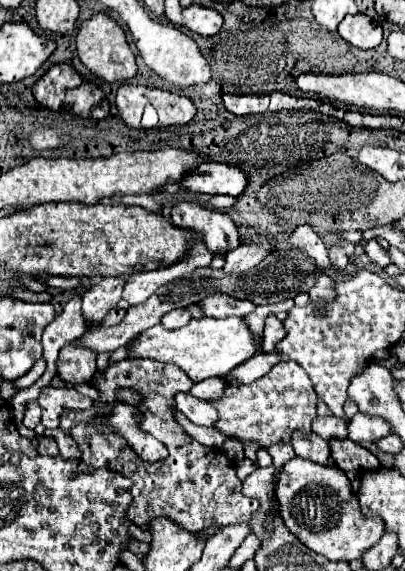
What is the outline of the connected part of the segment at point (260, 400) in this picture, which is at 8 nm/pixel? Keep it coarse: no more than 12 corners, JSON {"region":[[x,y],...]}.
{"region":[[294,360],[228,384],[214,428],[260,448],[310,434],[316,394]]}

